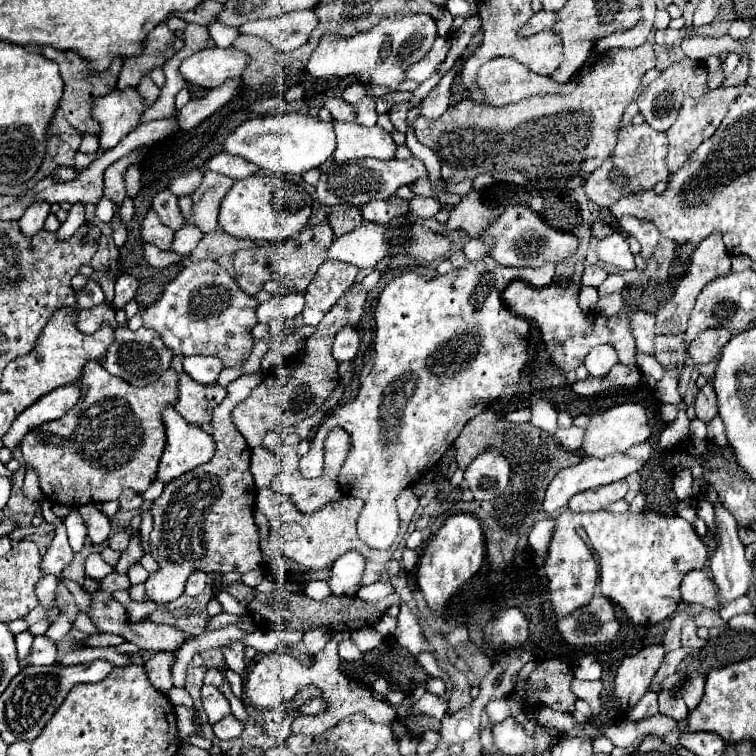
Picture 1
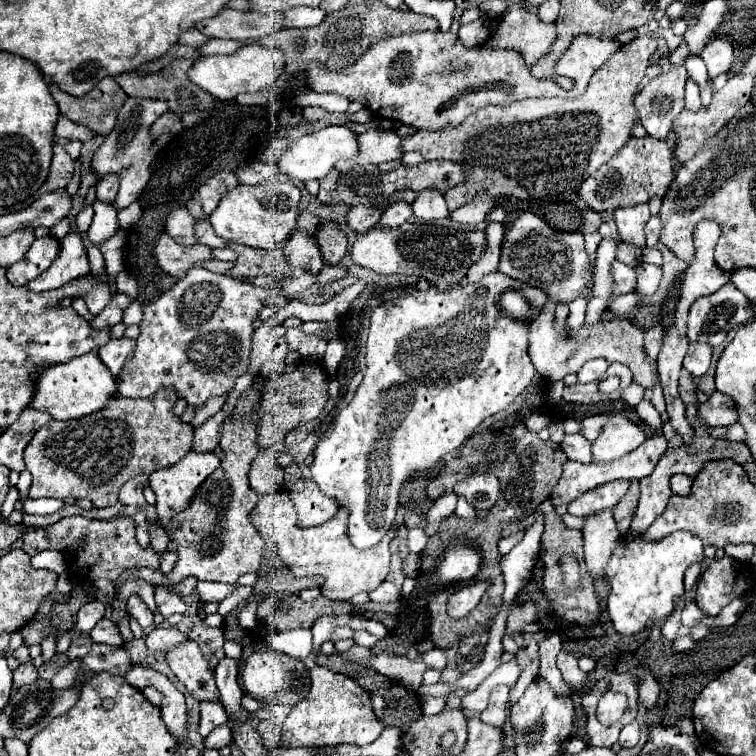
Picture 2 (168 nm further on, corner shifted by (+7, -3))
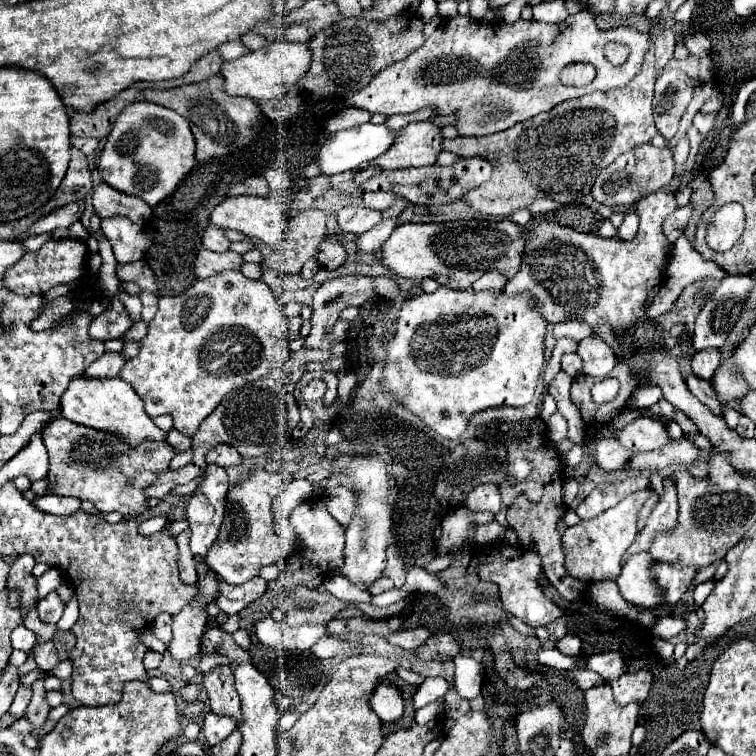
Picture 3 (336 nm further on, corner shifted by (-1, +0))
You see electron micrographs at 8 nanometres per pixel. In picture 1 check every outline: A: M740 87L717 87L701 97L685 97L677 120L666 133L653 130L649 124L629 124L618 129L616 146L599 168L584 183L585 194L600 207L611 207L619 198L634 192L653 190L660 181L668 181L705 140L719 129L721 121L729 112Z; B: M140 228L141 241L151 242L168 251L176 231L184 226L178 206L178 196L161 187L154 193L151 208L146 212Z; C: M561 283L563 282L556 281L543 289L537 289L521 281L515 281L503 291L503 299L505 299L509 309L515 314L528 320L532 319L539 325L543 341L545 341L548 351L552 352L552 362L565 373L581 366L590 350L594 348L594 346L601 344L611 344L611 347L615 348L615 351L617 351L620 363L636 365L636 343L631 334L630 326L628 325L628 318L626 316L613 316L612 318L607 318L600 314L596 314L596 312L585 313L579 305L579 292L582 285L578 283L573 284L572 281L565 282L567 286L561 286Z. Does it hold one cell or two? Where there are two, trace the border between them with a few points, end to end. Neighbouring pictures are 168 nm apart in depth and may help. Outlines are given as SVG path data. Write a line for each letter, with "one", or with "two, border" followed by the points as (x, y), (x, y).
A: two, border (666, 133), (667, 150), (665, 164), (670, 174)
B: two, border (150, 208), (168, 227), (175, 231)
C: one

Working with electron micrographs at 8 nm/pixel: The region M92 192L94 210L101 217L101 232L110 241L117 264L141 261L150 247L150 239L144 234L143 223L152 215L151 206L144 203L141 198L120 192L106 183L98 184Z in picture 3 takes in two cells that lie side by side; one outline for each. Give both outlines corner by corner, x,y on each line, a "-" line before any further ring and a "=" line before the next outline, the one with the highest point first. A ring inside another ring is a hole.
98,184
92,192
93,207
99,217
127,216
132,222
143,225
152,215
151,206
144,203
144,200
120,192
109,184
=
127,216
101,217
100,228
110,241
117,264
141,261
150,247
143,225
132,222

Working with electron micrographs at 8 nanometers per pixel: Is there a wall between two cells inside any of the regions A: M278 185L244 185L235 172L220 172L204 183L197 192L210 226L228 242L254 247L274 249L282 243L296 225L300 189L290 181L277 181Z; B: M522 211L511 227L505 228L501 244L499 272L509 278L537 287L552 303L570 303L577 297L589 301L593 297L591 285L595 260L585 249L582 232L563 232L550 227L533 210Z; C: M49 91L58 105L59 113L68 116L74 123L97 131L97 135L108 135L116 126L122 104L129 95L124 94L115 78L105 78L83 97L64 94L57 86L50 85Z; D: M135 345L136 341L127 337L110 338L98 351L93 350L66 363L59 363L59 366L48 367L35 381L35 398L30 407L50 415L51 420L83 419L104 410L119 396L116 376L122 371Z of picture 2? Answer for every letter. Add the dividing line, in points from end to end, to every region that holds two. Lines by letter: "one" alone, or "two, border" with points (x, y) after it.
A: two, border (241, 184), (229, 191), (217, 203), (209, 213), (209, 216)
B: one
C: one
D: two, border (98, 351), (99, 360), (115, 376)

